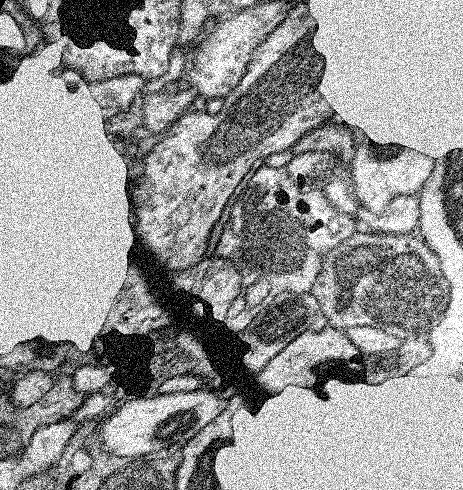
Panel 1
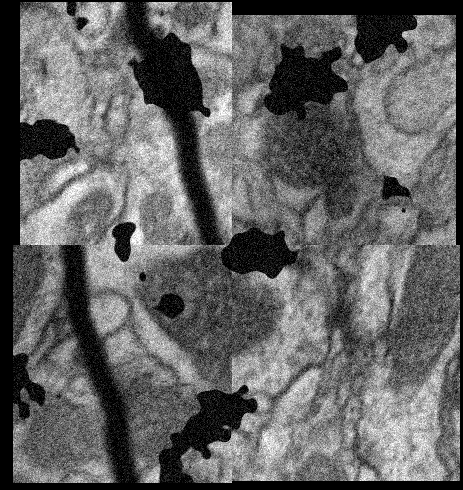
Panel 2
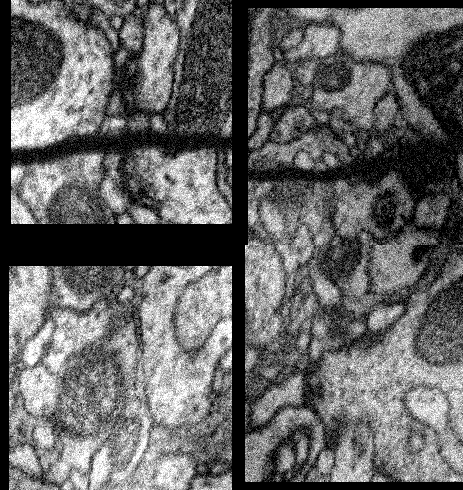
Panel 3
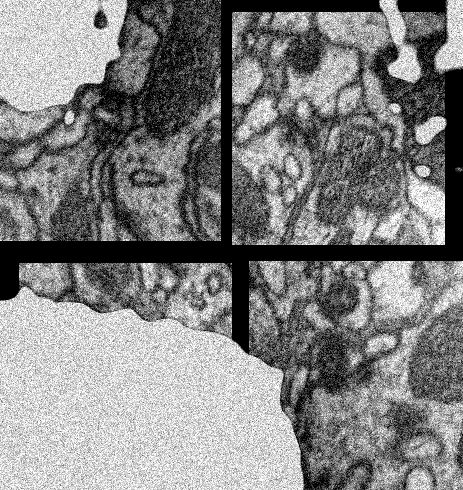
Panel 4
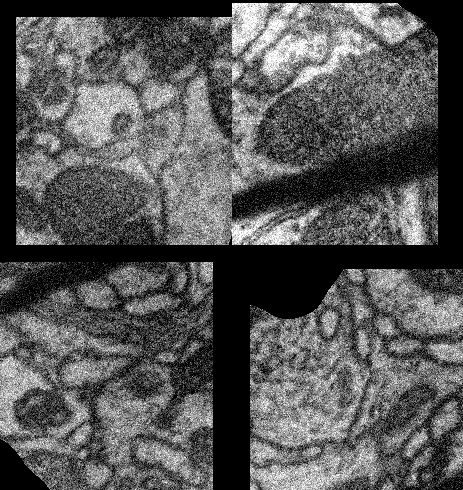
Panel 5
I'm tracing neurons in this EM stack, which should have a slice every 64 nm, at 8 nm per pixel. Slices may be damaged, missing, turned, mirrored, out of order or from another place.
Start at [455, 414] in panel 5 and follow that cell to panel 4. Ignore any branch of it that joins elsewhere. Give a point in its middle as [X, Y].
[106, 184]

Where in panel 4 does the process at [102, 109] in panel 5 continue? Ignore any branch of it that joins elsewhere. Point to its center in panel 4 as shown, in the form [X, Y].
[399, 283]

